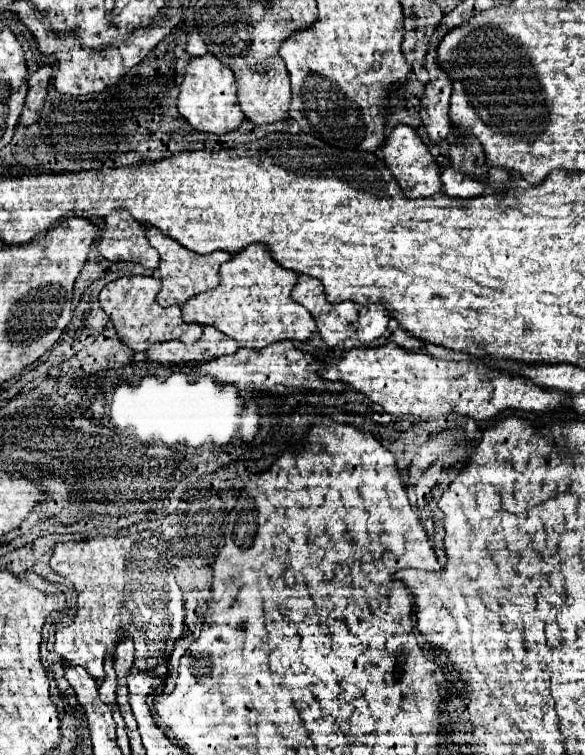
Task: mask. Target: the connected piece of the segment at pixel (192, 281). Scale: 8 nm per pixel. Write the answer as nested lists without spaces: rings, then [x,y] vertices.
[[[145,226],[145,236],[151,242],[151,246],[159,252],[161,262],[159,262],[159,274],[161,274],[161,284],[163,288],[157,294],[157,302],[161,306],[173,306],[173,304],[183,304],[185,300],[189,300],[193,294],[201,294],[207,292],[211,288],[217,286],[219,282],[219,266],[227,260],[231,260],[229,252],[213,252],[209,256],[201,256],[201,254],[193,254],[191,250],[185,250],[185,246],[181,246],[179,242],[175,242],[173,238],[161,234],[157,228],[153,226]]]

